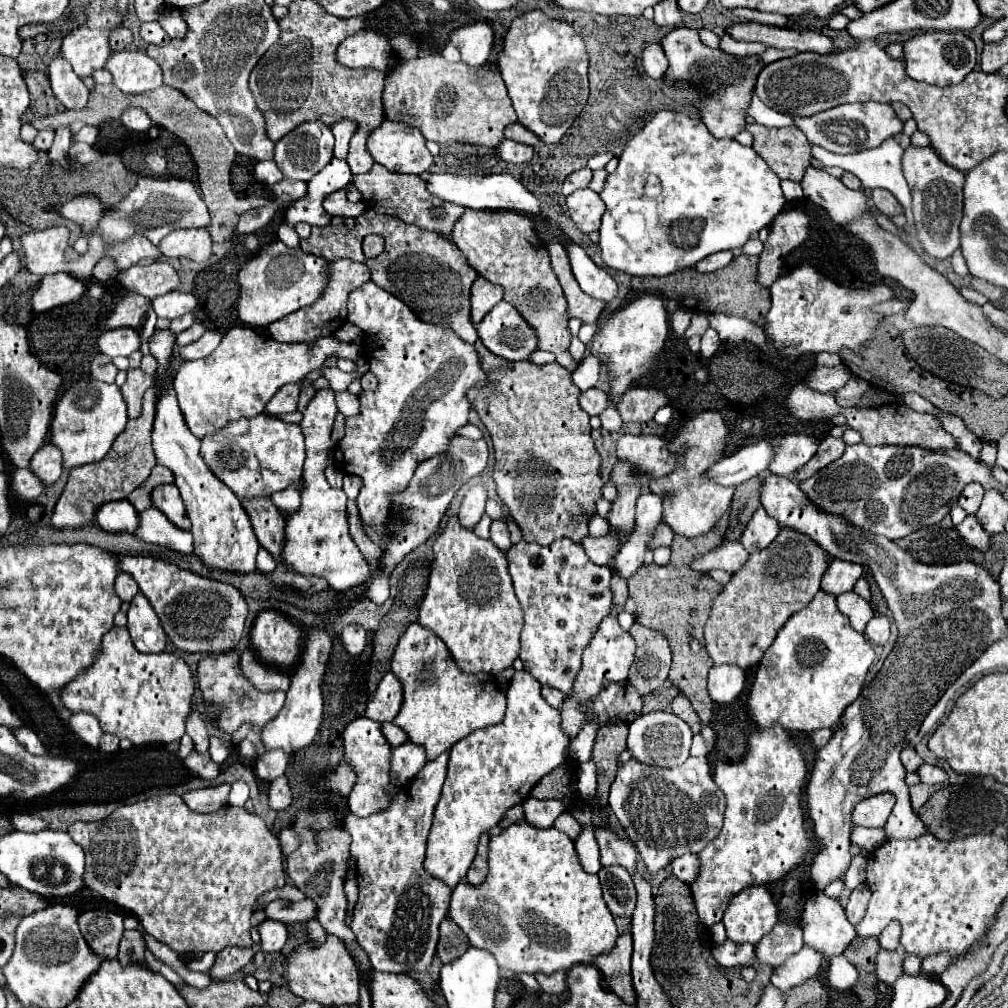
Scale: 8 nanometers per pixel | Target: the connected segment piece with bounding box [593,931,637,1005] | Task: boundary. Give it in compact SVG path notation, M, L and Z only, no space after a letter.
M629 931L621 933L615 949L611 953L597 957L593 965L603 973L613 993L617 993L627 1005L637 1003L637 995L631 981L631 933Z

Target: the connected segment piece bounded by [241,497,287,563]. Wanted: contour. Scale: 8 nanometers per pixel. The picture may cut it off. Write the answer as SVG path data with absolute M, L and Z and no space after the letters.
M257 497L241 501L245 507L255 535L263 549L267 549L279 563L283 563L283 547L285 547L285 515L273 505L269 497Z

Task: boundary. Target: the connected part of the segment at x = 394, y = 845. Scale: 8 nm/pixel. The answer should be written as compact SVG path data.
M449 751L439 755L437 759L429 761L413 781L407 783L407 789L401 789L393 805L389 805L385 811L375 813L371 817L345 817L345 827L351 833L351 855L357 859L357 883L359 883L359 899L353 909L353 921L351 929L357 937L357 943L361 949L365 949L371 967L377 971L391 971L391 973L423 973L431 967L431 961L435 957L435 947L439 941L439 923L447 915L449 909L449 897L451 889L425 873L423 859L427 849L427 837L431 831L433 811L441 795L441 785L445 781L449 763Z

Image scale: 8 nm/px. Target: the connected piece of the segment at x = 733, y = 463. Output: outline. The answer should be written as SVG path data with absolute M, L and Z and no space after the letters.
M757 441L711 465L709 471L703 473L703 477L725 487L737 487L743 481L749 481L767 471L771 455L771 445L767 441Z

